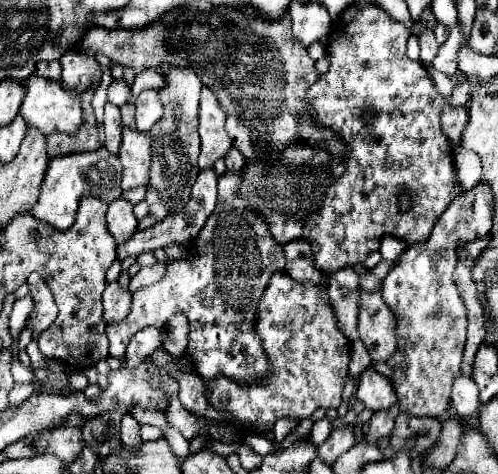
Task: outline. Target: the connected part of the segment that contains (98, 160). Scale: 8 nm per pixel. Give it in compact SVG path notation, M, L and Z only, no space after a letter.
M104 147L90 153L72 153L64 157L54 157L40 185L38 201L34 207L28 209L28 213L38 221L48 223L50 227L64 231L74 223L78 201L82 195L94 195L104 203L112 203L116 197L120 197L122 195L121 176L122 165L118 155L108 153Z

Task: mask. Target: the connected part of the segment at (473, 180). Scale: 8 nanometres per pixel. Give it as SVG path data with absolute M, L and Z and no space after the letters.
M456 147L454 169L456 169L456 179L463 188L472 188L479 183L482 169L480 169L480 157L476 157L474 151Z

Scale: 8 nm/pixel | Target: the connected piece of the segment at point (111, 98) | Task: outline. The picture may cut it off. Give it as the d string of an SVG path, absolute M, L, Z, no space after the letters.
M113 80L108 88L108 101L120 107L128 103L132 96L131 86L124 80Z

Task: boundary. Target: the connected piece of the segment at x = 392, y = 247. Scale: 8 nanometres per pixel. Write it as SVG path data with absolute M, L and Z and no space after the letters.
M384 235L382 237L382 243L380 243L380 255L388 261L394 261L398 259L398 255L406 249L406 245L398 239L398 237L392 237L392 235Z

